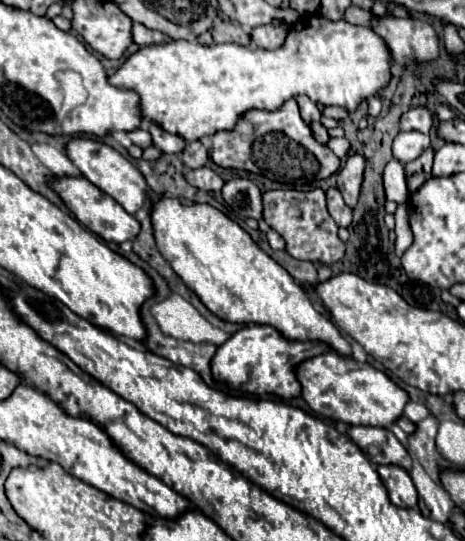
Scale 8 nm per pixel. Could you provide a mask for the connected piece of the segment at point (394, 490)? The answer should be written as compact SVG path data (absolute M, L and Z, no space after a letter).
M378 466L376 468L384 488L388 490L390 502L404 508L418 506L418 492L410 474L400 466Z

